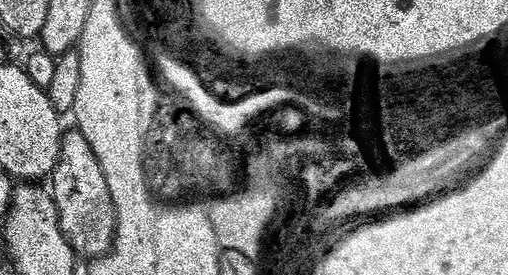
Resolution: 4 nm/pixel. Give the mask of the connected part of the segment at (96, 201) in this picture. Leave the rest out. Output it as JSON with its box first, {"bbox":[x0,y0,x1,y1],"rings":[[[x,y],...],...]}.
{"bbox":[50,128,116,259],"rings":[[[78,128],[65,133],[60,162],[50,176],[51,182],[50,193],[58,208],[60,227],[68,243],[81,259],[103,258],[116,241],[116,209],[110,196],[110,184],[106,184],[106,172],[102,172],[102,164],[98,156],[94,156],[90,140],[86,140]]]}

